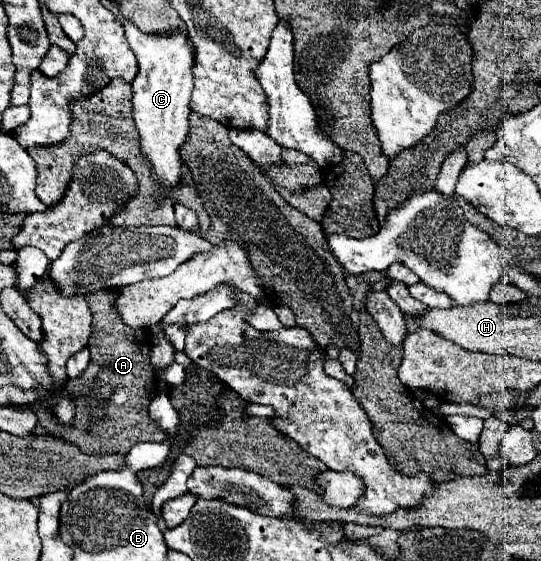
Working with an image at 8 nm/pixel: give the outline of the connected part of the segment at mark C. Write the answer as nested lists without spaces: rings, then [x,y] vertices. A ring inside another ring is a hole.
[[[125,19],[125,37],[131,45],[131,51],[137,57],[139,73],[133,79],[133,119],[137,125],[137,131],[141,135],[141,149],[143,155],[153,163],[153,175],[159,179],[167,189],[173,189],[179,183],[181,177],[181,155],[179,147],[183,145],[187,133],[189,133],[189,97],[193,91],[193,67],[195,67],[195,51],[189,35],[185,31],[165,31],[161,35],[147,35],[139,31],[131,21]]]

